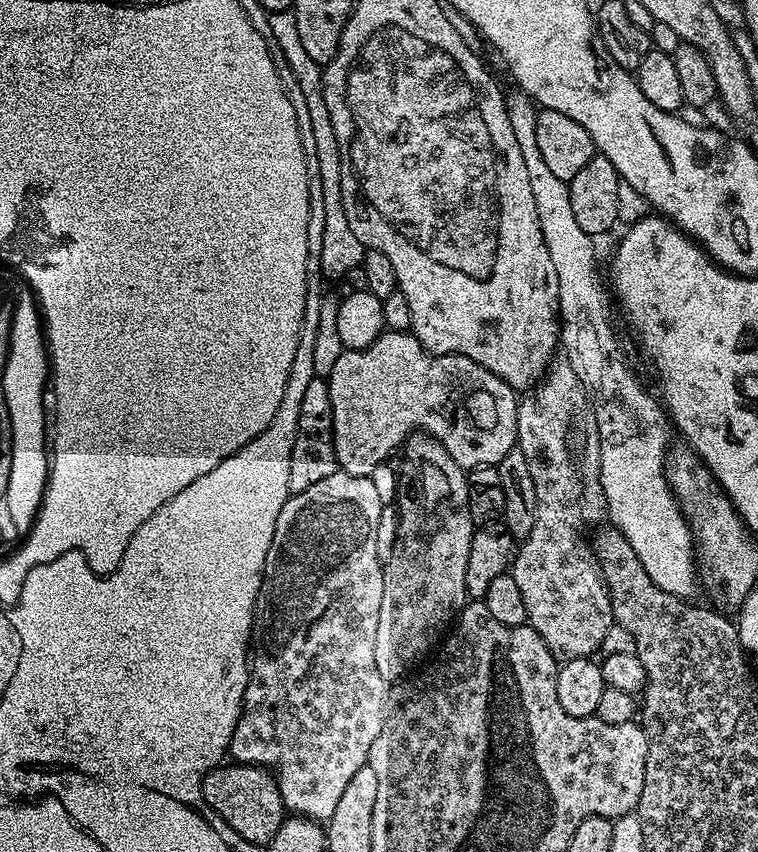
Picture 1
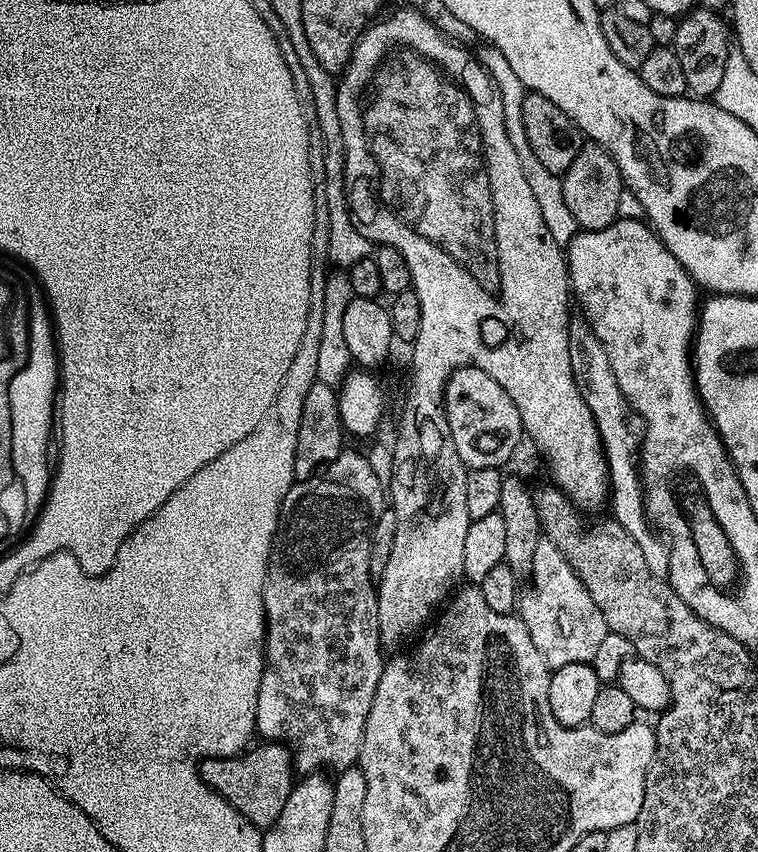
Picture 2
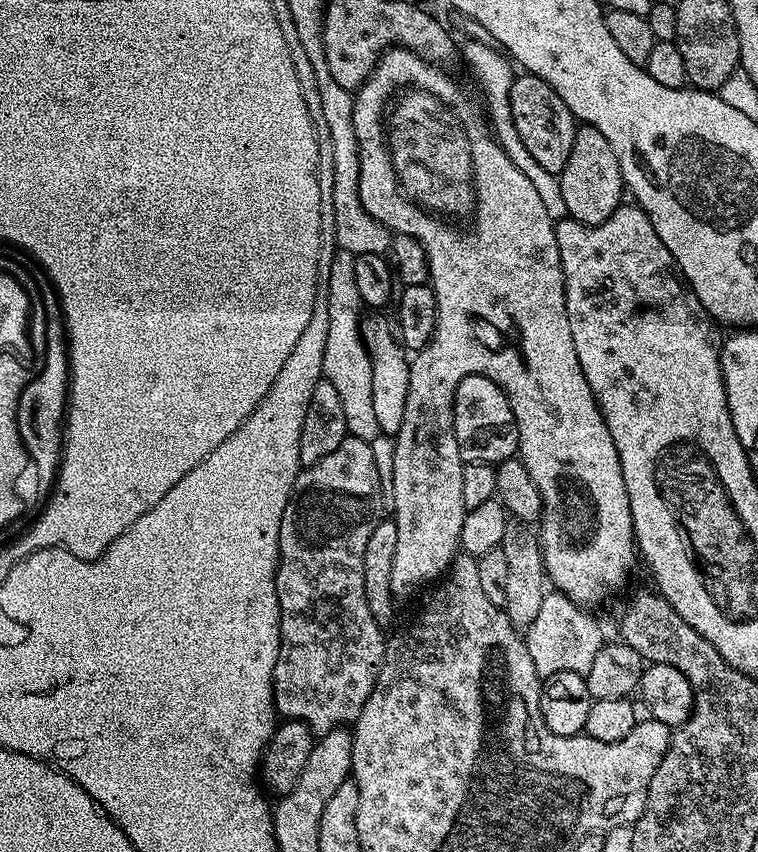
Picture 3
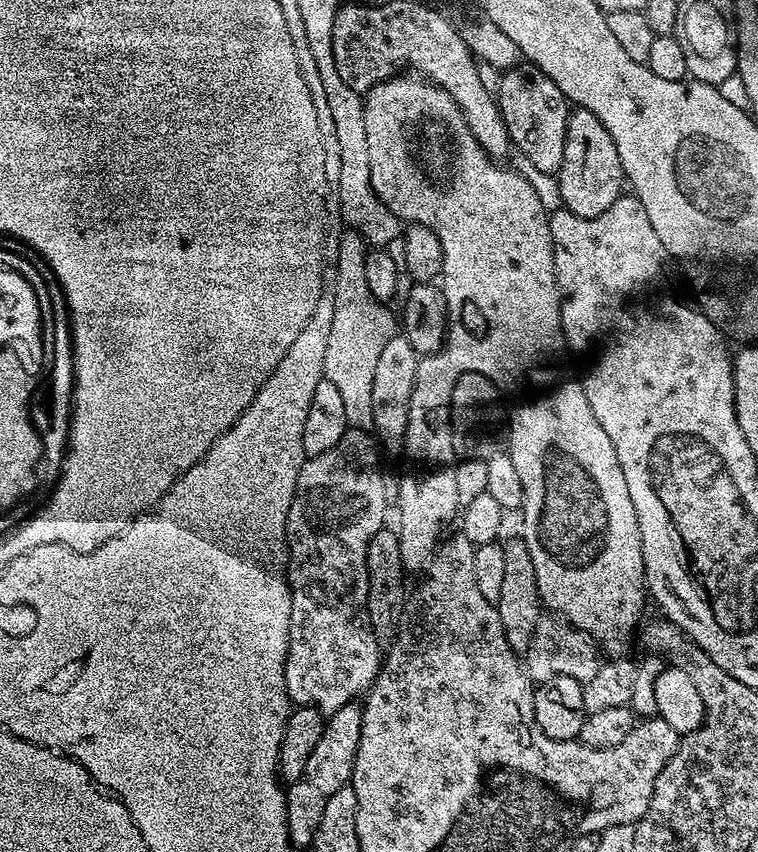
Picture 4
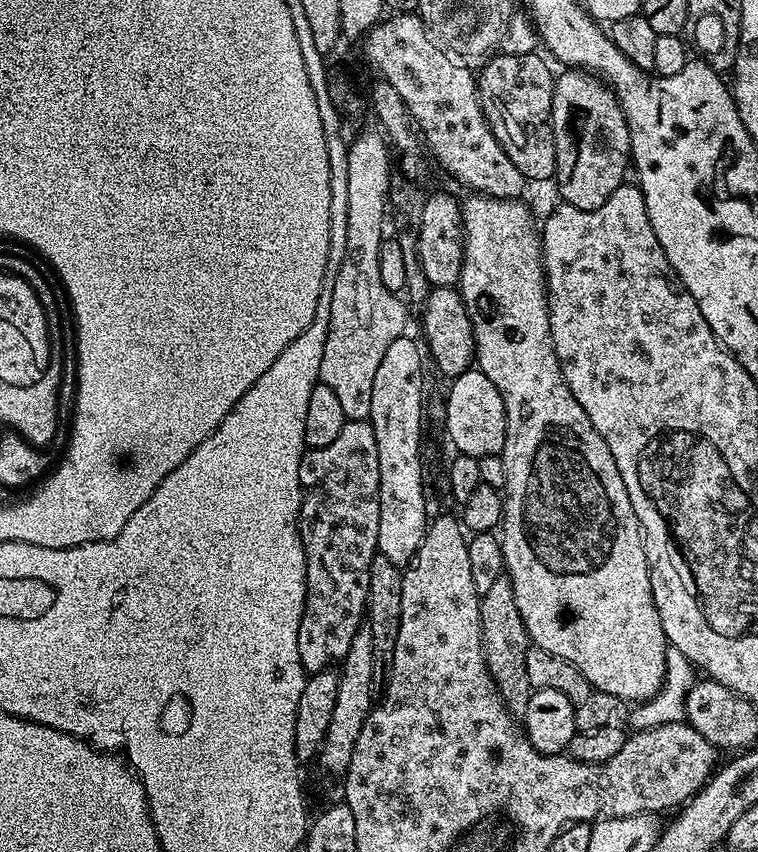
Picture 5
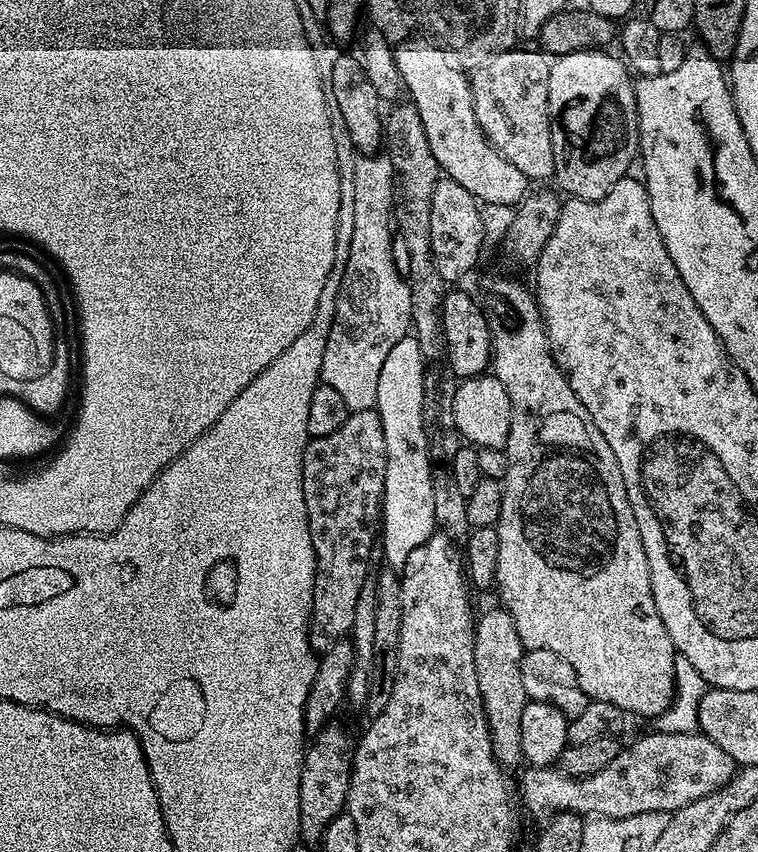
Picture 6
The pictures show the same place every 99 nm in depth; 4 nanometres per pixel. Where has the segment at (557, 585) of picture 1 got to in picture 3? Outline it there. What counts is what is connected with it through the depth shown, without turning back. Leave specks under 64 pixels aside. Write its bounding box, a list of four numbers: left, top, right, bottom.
[526,590,606,678]

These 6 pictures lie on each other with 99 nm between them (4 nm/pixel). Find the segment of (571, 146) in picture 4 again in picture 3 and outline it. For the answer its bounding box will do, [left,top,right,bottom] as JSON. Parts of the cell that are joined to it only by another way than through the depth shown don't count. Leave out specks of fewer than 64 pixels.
[559,126,624,224]

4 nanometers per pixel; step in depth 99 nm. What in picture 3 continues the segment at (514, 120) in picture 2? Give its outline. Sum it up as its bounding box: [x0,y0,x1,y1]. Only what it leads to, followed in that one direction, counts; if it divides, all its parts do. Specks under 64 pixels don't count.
[462,38,568,222]

